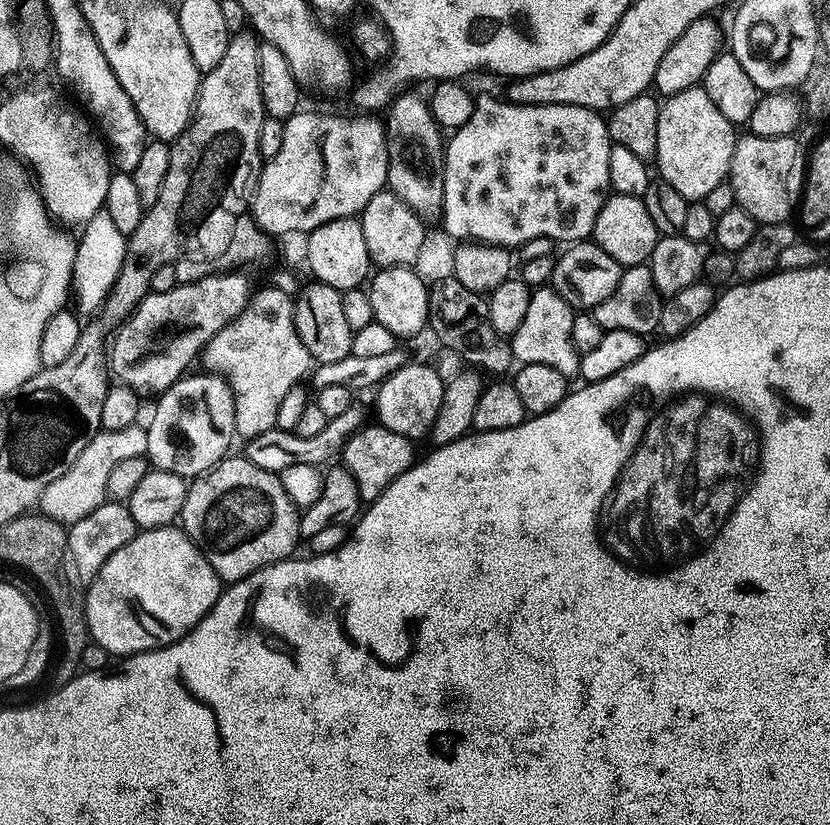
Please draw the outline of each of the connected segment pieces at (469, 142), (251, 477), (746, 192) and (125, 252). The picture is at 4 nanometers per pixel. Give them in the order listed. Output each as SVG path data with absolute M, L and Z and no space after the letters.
M477 95L474 114L470 114L470 122L466 122L466 126L455 129L455 131L449 135L452 137L447 137L446 147L444 149L444 210L442 213L442 224L456 224L456 208L532 208L532 224L568 224L568 242L587 241L589 237L591 237L594 222L598 218L598 214L602 210L605 200L607 200L610 195L610 150L612 149L613 142L608 136L607 119L605 119L599 111L583 108L582 106L514 104L505 102L503 99L500 100L495 100L492 96Z
M235 454L229 455L227 458L221 460L220 463L215 464L208 472L204 472L201 476L195 477L189 483L184 509L180 512L180 520L182 521L184 531L200 547L201 554L208 559L210 566L214 566L214 570L220 575L221 581L224 582L247 580L250 574L254 574L271 564L276 564L279 560L289 559L295 553L292 551L295 550L296 543L301 543L302 540L300 534L300 512L290 502L286 490L282 490L282 482L280 481L279 475L275 472L267 472L258 466L254 466L254 462L244 459L243 455L240 454L236 454L236 456Z
M744 134L737 139L732 165L728 171L730 182L734 186L734 194L739 208L746 210L756 219L757 225L783 224L793 219L800 203L800 193L804 191L804 173L806 171L805 153L800 153L800 144L795 135L762 138Z
M103 210L95 212L83 225L82 231L84 233L78 236L74 270L72 271L74 300L80 303L79 311L81 313L96 314L107 303L108 295L116 285L120 273L126 267L124 259L130 256L130 244L122 234L122 230L114 227L110 214L106 214Z

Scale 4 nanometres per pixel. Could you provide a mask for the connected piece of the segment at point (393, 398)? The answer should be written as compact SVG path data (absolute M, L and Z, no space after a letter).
M409 362L401 366L394 374L387 376L375 389L375 419L383 428L394 430L394 434L402 434L409 438L427 437L432 430L434 418L438 418L438 410L444 397L445 377L440 377L428 362Z

